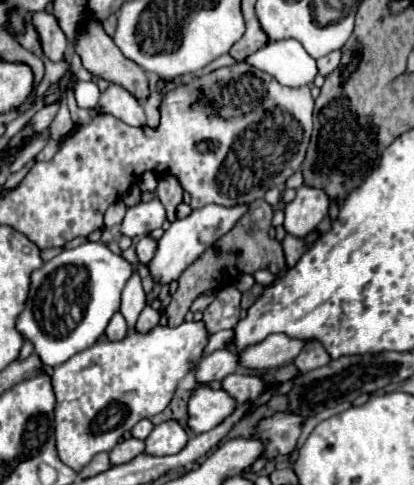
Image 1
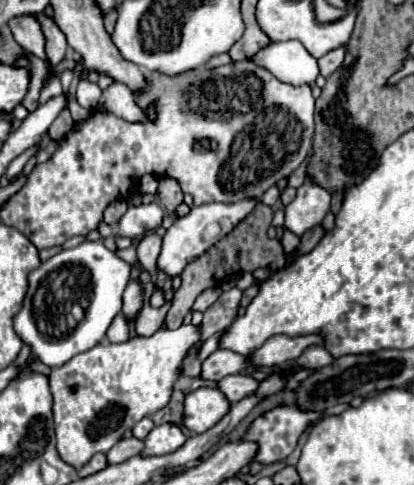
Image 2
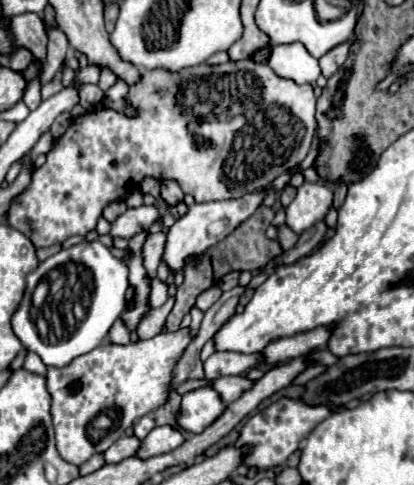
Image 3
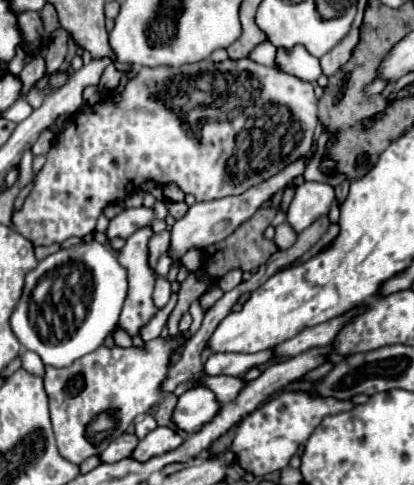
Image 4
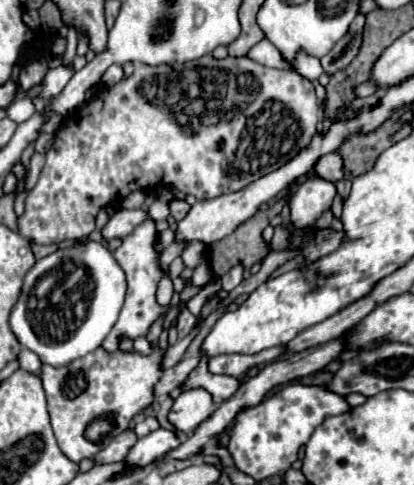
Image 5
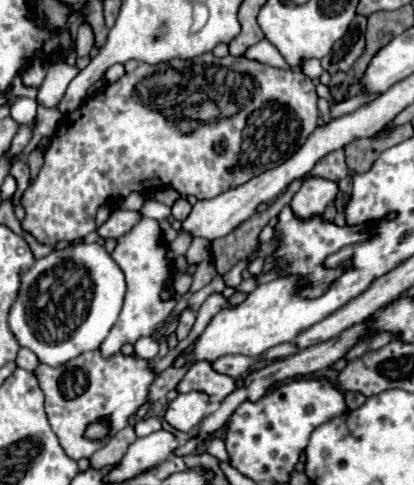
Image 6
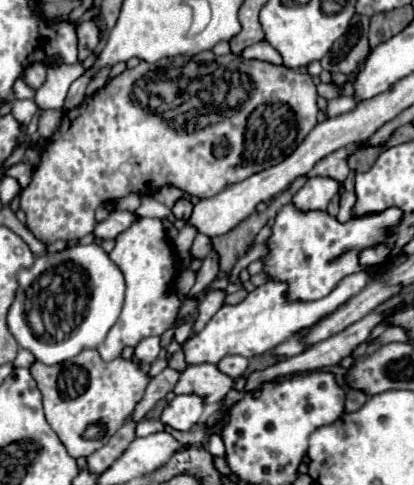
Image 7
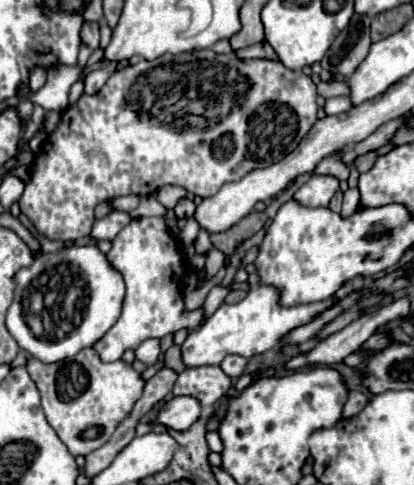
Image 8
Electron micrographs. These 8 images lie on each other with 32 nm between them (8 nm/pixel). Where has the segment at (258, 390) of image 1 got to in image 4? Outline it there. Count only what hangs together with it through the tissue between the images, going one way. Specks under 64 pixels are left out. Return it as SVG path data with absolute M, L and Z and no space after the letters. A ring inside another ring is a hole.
M204 374L202 378L196 380L196 384L212 390L216 394L216 400L220 404L226 404L228 400L232 400L232 396L236 396L236 392L240 392L240 384L244 384L244 380L234 378L234 376L208 376L208 374Z

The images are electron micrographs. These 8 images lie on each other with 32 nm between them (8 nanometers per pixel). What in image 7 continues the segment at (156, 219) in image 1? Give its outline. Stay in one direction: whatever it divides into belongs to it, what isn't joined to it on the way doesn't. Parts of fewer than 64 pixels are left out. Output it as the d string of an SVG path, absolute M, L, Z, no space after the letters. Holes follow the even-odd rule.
M112 210L106 220L96 224L94 236L100 240L114 240L120 232L124 232L124 228L128 228L128 224L132 224L132 220L136 220L136 216L132 212Z

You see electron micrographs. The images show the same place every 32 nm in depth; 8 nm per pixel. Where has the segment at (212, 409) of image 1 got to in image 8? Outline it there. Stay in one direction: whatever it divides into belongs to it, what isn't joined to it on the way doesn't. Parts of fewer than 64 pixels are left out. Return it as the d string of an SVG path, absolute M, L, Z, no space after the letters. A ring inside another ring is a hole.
M174 396L166 402L158 416L156 424L164 424L172 430L188 430L200 418L200 402L192 396Z

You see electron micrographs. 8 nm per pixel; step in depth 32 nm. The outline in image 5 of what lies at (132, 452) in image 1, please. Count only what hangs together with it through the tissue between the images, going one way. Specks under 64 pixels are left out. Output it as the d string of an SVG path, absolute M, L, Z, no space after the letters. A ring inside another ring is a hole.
M124 430L118 436L114 436L106 448L102 448L92 460L94 464L112 464L112 462L122 462L124 456L128 454L128 448L136 442L136 434L134 430Z

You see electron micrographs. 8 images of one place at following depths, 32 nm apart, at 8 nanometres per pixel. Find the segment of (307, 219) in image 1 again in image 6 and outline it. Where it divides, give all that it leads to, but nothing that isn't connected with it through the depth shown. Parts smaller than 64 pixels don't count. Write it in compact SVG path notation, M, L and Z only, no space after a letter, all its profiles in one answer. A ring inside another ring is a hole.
M306 178L302 188L294 194L290 206L296 216L312 216L322 214L326 206L336 198L338 184L326 178Z

